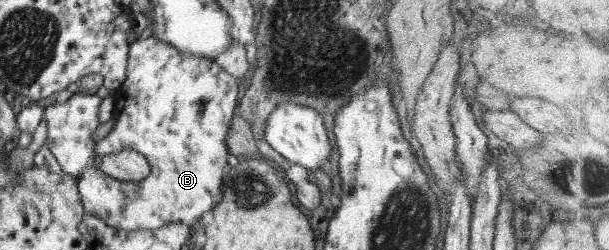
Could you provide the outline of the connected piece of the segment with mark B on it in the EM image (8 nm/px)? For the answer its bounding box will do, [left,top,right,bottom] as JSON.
[76,36,239,231]

